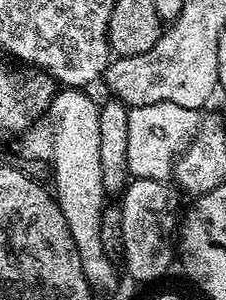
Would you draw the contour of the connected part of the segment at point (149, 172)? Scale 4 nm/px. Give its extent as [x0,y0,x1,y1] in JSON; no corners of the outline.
[127,103,203,180]

